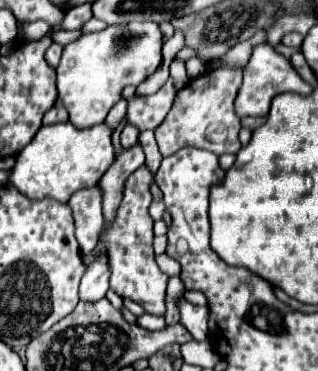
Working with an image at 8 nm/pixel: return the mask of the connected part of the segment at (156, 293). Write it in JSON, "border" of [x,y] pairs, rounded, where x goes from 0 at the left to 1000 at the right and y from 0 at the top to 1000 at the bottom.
{"border":[[[437,450],[418,472],[406,472],[406,482],[393,488],[381,558],[368,558],[368,580],[343,606],[343,623],[330,623],[330,644],[311,644],[299,677],[280,682],[280,693],[299,698],[305,687],[330,687],[330,698],[343,698],[349,784],[362,784],[387,806],[437,817],[462,844],[513,849],[531,747],[500,725],[481,682],[481,590],[462,569],[475,553],[475,488],[481,472],[462,461],[462,450]]]}

